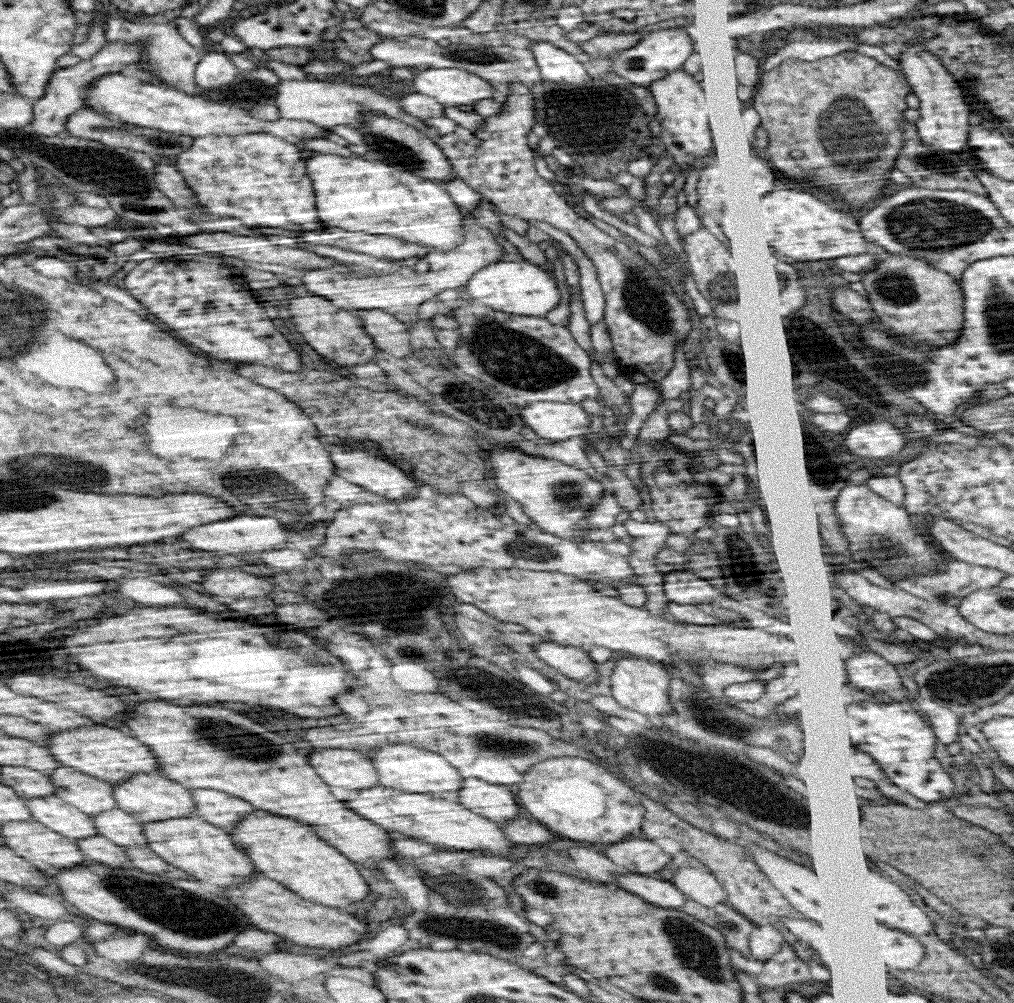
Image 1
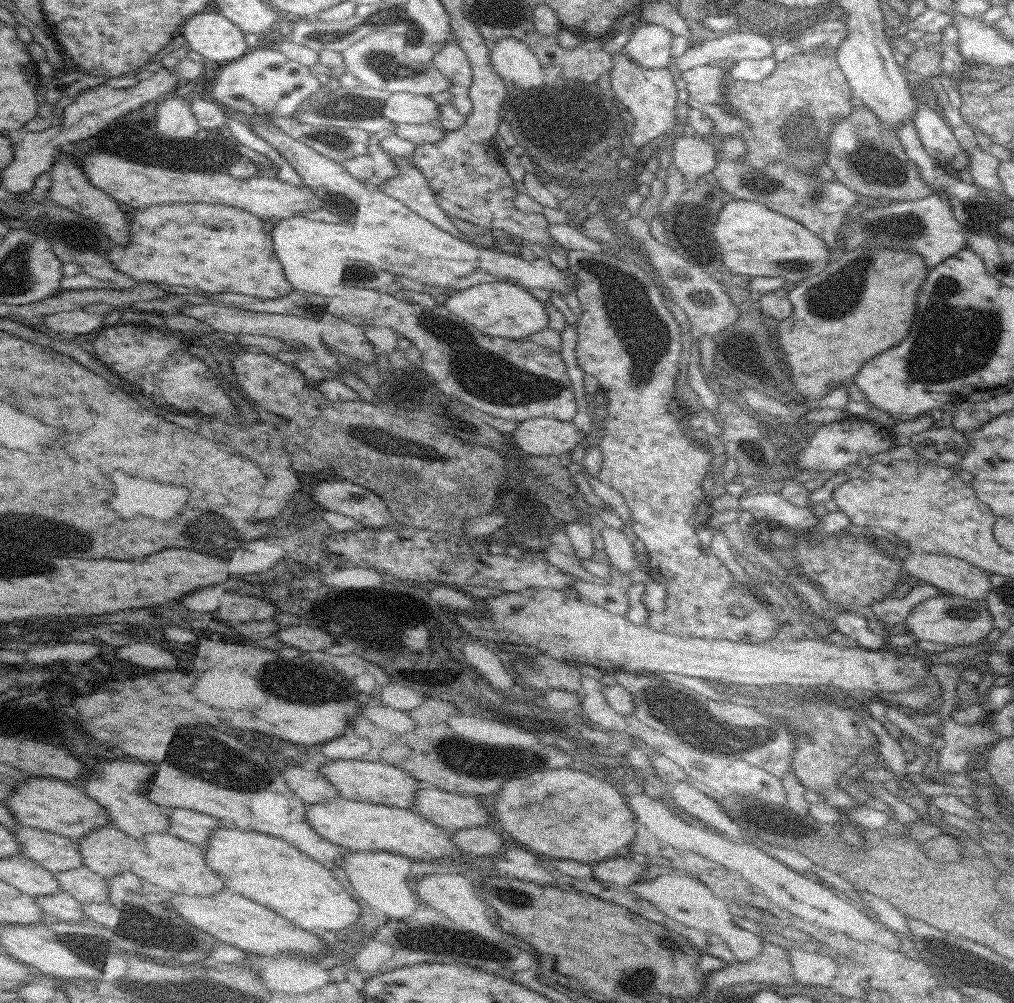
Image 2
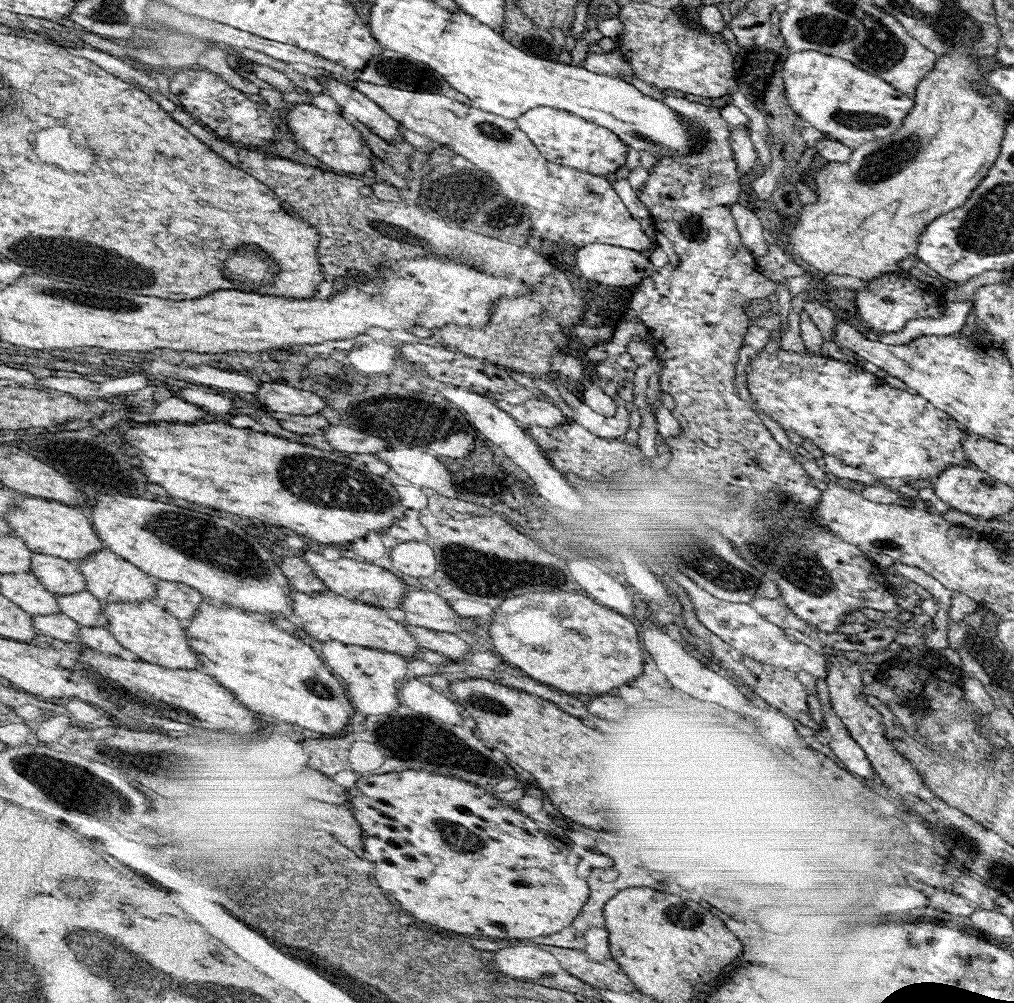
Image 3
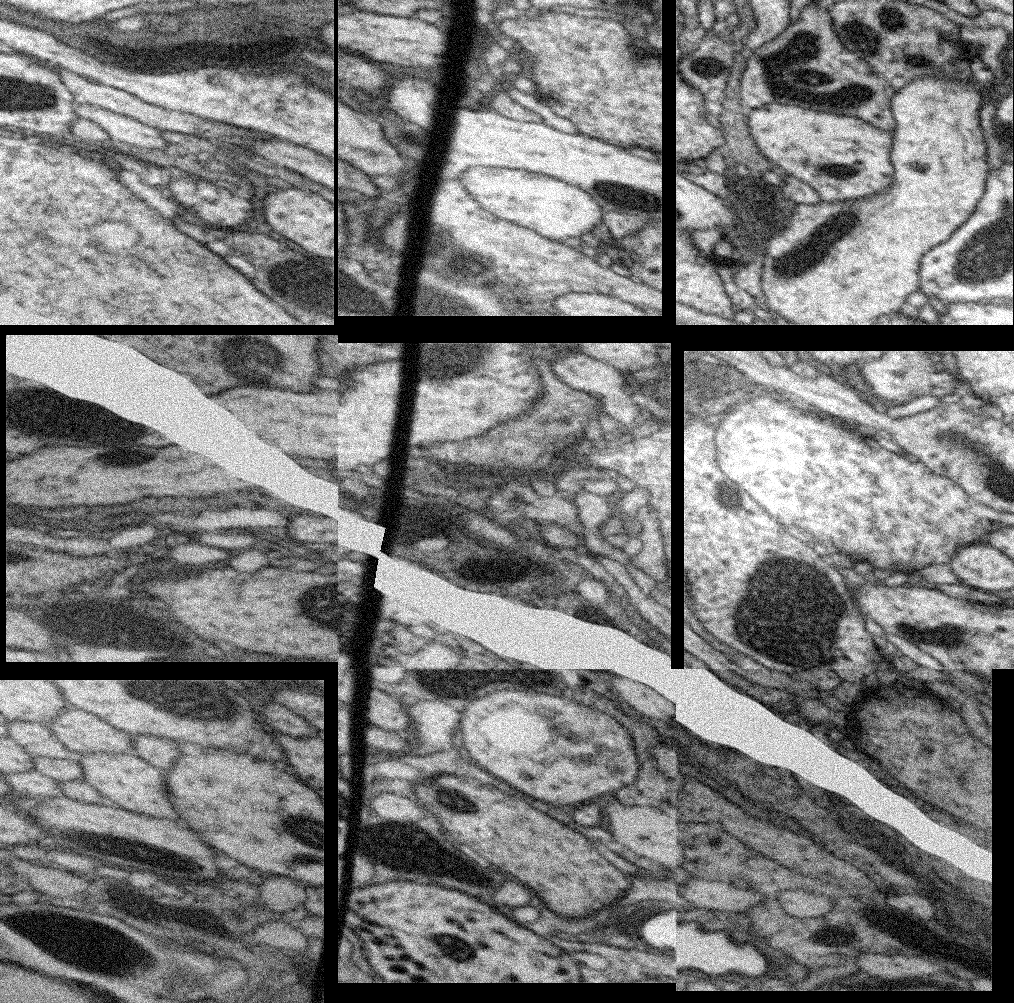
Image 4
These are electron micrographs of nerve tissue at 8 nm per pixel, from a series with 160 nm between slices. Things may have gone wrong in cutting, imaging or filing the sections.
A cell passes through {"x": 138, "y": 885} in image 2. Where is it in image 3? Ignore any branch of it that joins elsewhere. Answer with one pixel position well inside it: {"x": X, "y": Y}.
{"x": 99, "y": 638}

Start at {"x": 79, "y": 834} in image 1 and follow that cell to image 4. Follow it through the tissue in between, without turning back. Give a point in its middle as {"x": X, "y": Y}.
{"x": 5, "y": 754}

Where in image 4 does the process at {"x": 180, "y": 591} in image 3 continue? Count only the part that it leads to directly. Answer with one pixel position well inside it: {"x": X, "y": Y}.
{"x": 161, "y": 751}

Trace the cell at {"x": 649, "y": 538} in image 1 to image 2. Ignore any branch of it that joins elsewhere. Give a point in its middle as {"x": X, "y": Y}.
{"x": 621, "y": 553}

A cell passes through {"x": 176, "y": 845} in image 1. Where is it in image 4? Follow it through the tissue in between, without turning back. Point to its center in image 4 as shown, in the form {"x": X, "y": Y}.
{"x": 130, "y": 782}

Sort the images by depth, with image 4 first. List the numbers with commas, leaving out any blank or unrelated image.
4, 3, 2, 1

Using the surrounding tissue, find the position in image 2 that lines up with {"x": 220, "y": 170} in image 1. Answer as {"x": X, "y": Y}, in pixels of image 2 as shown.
{"x": 184, "y": 233}

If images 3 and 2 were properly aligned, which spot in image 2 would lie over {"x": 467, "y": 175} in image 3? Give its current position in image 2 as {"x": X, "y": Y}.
{"x": 409, "y": 364}

